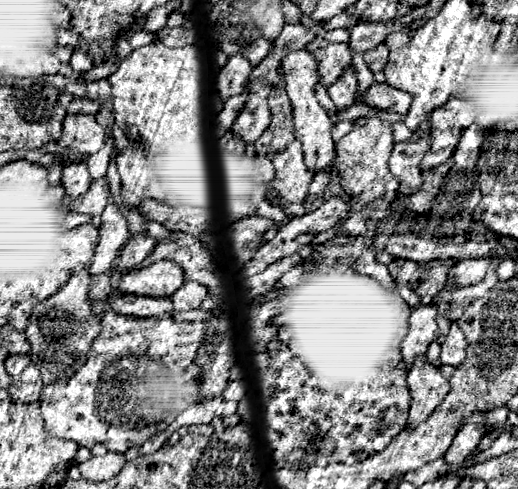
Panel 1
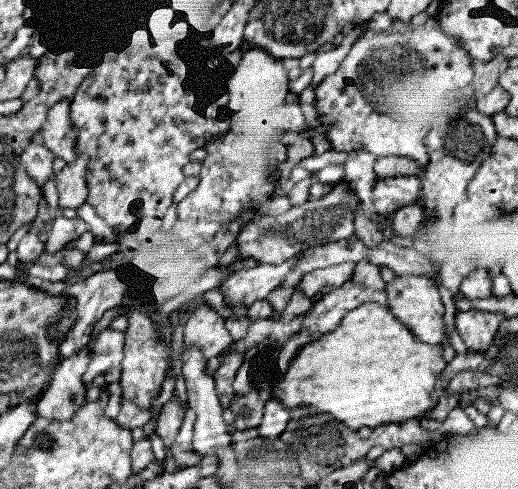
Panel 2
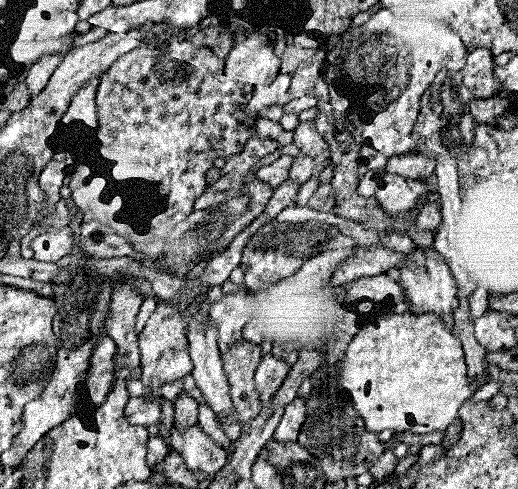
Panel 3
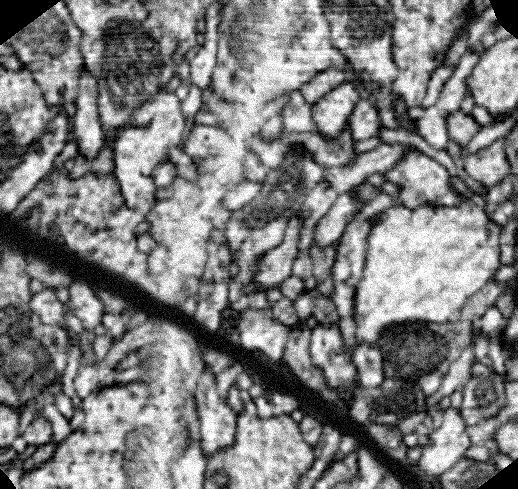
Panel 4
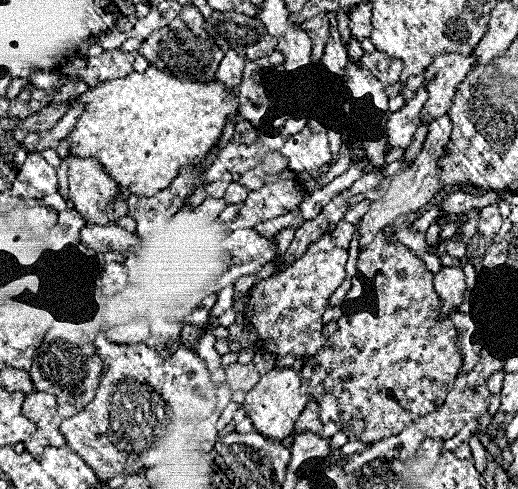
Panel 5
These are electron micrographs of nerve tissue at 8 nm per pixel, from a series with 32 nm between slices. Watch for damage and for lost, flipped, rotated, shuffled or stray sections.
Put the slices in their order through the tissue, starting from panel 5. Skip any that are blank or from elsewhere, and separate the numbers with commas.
5, 2, 4, 1, 3

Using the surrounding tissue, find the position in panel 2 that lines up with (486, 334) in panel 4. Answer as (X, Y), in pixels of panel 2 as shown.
(380, 464)

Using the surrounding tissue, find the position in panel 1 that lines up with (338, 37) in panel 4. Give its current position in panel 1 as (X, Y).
(90, 330)

